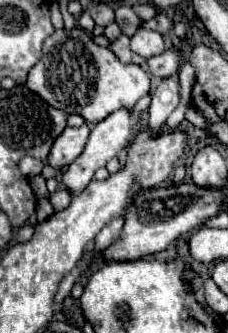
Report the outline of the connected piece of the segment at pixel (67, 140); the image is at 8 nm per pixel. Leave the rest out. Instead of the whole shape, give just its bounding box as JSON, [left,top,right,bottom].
[48,123,90,167]

